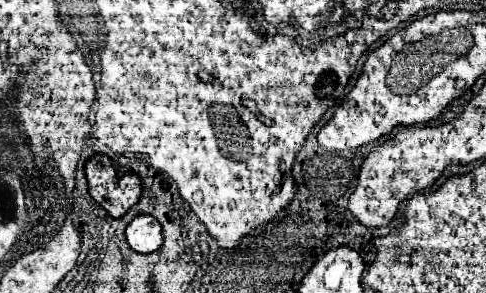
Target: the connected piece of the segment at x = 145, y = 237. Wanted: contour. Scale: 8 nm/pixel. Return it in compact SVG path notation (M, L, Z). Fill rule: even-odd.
M135 216L133 222L125 230L127 242L135 252L141 254L151 254L161 250L163 246L163 234L161 234L161 224L153 216Z

